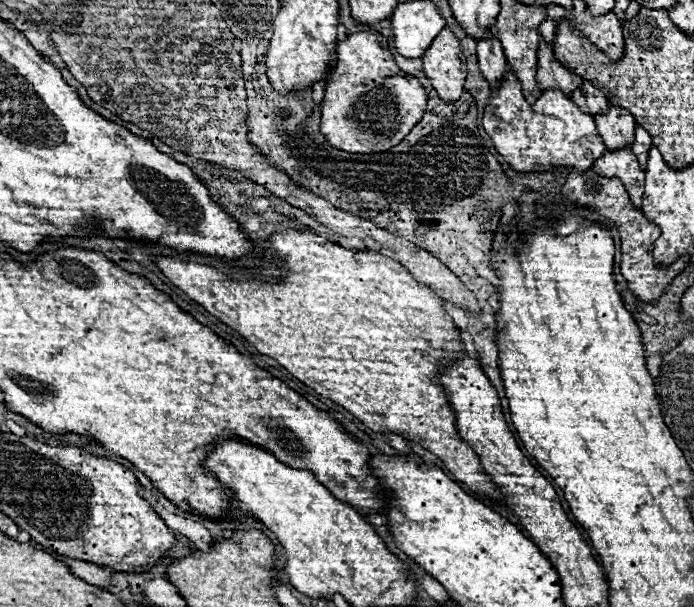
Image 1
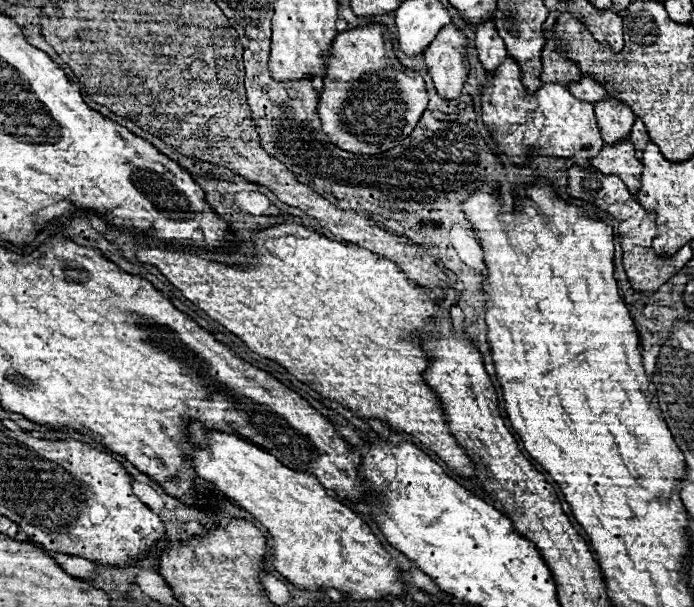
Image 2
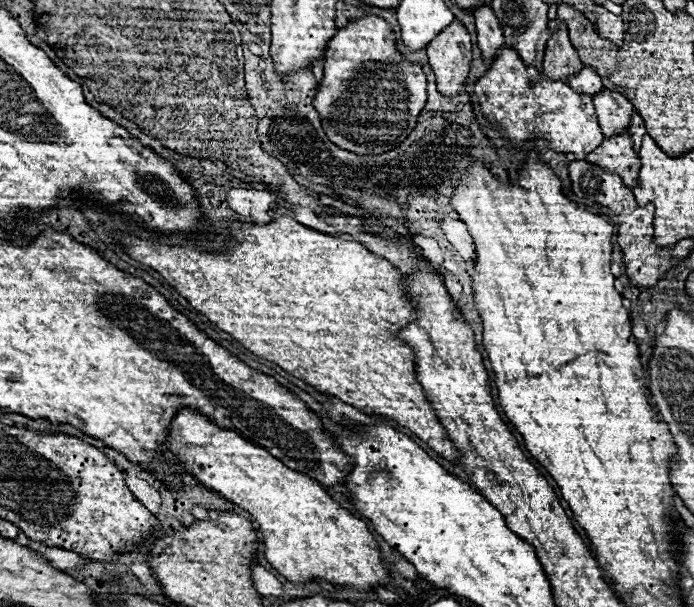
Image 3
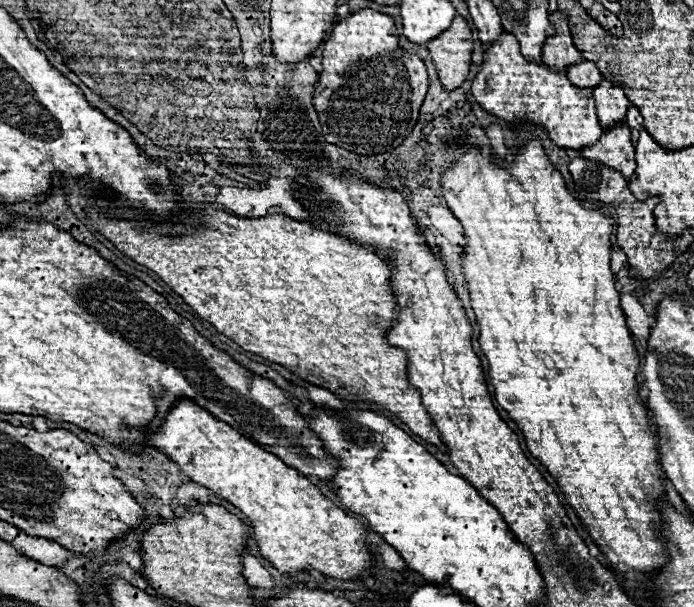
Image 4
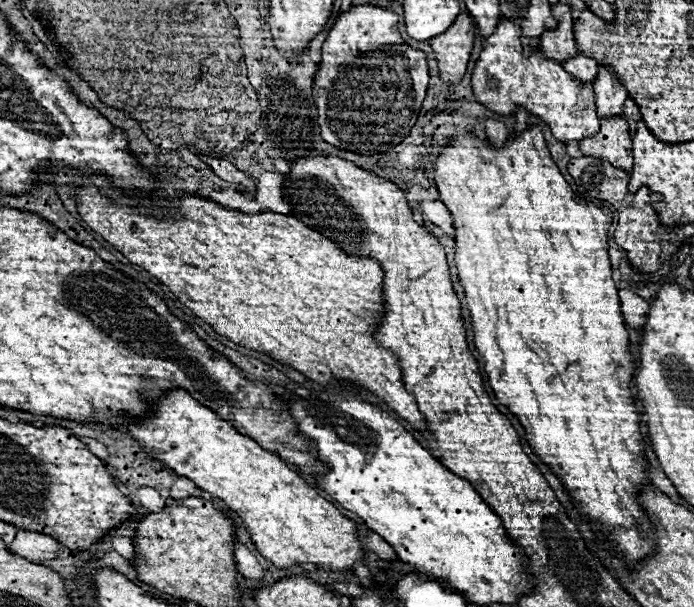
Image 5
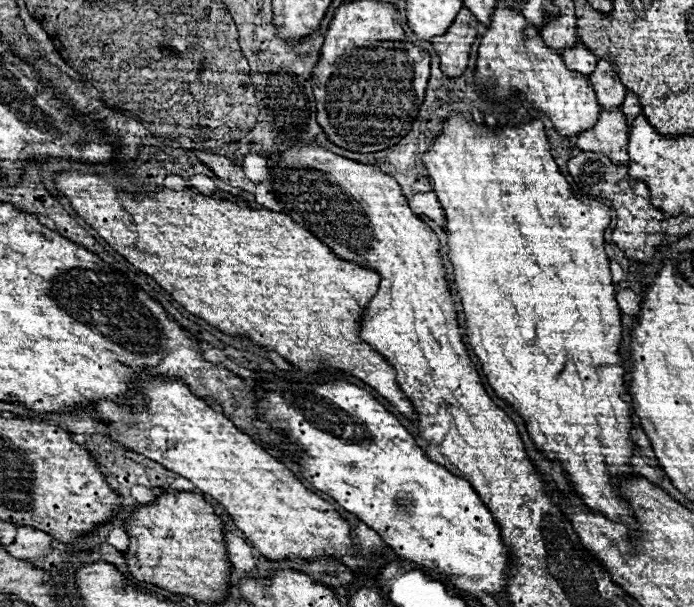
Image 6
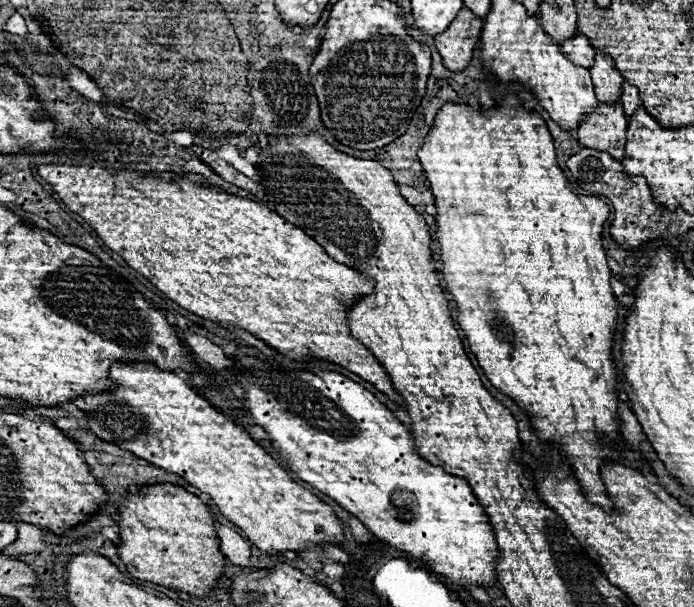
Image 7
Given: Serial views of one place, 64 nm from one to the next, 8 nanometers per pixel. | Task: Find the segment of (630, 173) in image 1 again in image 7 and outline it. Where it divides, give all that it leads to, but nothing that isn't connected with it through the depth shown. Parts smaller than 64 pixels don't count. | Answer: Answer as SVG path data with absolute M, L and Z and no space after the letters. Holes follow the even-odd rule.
M598 102L594 112L584 116L584 122L578 126L578 142L586 148L602 150L612 154L612 158L624 158L626 144L626 114L622 114L620 102L604 104Z

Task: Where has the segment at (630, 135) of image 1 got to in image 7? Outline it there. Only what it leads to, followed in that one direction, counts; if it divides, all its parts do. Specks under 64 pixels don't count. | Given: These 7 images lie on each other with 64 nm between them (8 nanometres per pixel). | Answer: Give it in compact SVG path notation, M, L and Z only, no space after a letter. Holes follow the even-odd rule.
M598 50L594 58L594 66L590 68L594 88L596 88L596 98L600 102L618 102L622 94L622 82L624 78L618 74L614 60Z

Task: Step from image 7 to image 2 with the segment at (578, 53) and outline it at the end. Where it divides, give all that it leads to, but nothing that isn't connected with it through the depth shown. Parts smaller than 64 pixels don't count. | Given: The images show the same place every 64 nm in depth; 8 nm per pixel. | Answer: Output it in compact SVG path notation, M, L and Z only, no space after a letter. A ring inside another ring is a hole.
M584 74L578 82L570 82L568 84L568 90L578 98L578 100L584 100L584 102L600 102L606 98L606 90L602 88L602 84L598 84L596 78Z

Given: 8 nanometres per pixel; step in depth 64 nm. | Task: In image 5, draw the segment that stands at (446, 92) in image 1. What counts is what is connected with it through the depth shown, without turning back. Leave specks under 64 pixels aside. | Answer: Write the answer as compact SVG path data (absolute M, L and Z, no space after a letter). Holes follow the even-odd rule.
M460 12L454 24L440 36L430 40L430 46L438 60L440 78L446 82L460 82L466 74L466 66L474 42L474 20L468 12Z

